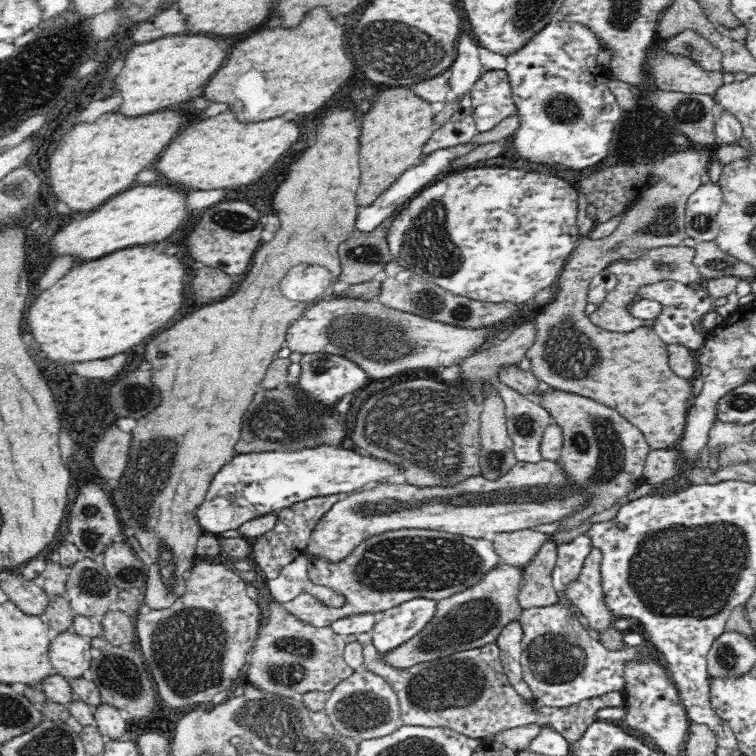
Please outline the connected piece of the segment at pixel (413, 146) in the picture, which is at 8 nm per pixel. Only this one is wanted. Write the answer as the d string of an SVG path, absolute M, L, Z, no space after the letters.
M390 87L378 96L376 104L362 118L358 138L362 168L362 182L355 196L358 206L370 206L392 182L419 162L422 147L437 127L434 117L430 102L422 100L407 87Z

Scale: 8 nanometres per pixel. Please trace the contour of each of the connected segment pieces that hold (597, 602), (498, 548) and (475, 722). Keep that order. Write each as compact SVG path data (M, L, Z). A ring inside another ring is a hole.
M592 549L584 560L580 576L572 580L564 592L572 606L584 616L587 626L597 634L602 634L606 628L612 627L616 618L604 603L600 564L602 564L602 551Z
M582 523L578 528L568 532L558 531L554 534L541 533L534 529L524 529L511 533L496 533L492 537L493 547L502 563L524 568L546 542L555 542L556 545L568 543L576 536L583 534L594 523Z
M368 632L355 635L362 645L364 669L385 678L395 690L401 718L406 726L442 726L478 739L498 735L518 726L534 724L558 732L565 738L568 745L572 746L597 720L598 710L606 706L608 708L624 707L624 694L608 692L604 696L588 698L588 700L582 700L578 704L567 707L556 708L539 704L539 707L534 709L510 684L508 675L500 662L500 649L496 643L455 652L442 658L419 662L414 666L400 669L392 667L380 657Z

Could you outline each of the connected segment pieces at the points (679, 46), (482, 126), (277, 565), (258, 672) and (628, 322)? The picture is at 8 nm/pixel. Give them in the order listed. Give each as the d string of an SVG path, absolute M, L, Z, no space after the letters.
M683 30L681 34L666 40L663 49L666 52L685 56L698 62L704 70L709 70L710 72L714 70L723 71L720 50L696 33L695 30Z
M505 70L486 71L472 85L468 94L468 104L473 108L473 119L478 132L488 132L505 118L517 114L517 108L512 98L509 78Z
M336 494L325 497L314 497L297 502L292 506L287 506L276 512L278 518L276 527L251 541L252 554L250 554L250 557L254 558L254 562L258 564L259 570L264 572L267 580L276 578L280 574L283 566L290 564L298 555L306 553L305 550L318 521L339 500L340 498Z
M276 600L268 605L268 612L268 623L260 630L247 659L245 682L267 693L290 698L312 690L329 693L355 672L343 657L345 637L336 634L331 626L317 627L298 619Z
M685 245L679 246L662 246L660 248L652 248L644 254L634 256L634 258L624 259L630 262L614 261L607 268L617 277L617 284L614 290L611 290L606 296L606 300L600 304L597 310L589 315L589 320L594 326L603 328L610 332L632 332L640 326L654 327L654 319L639 320L631 314L631 307L639 299L638 290L647 285L654 285L658 281L675 281L688 285L696 279L700 279L701 275L694 266L694 248L688 248Z

